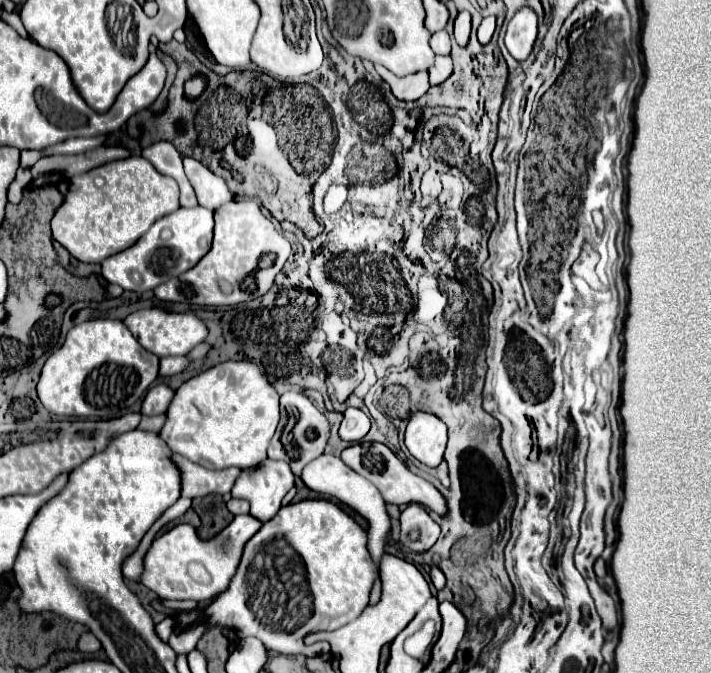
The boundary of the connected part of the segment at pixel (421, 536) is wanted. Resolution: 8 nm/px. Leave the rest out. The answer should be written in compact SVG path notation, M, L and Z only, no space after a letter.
M411 503L401 511L401 545L411 551L423 553L429 551L439 539L439 525L429 517L423 505Z

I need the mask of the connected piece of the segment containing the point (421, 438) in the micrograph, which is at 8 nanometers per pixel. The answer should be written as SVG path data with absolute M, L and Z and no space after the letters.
M415 413L405 431L405 445L409 453L427 467L437 467L443 461L447 443L447 427L431 413Z

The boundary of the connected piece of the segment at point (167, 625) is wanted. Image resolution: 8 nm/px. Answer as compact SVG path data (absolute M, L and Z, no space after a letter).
M165 617L161 623L157 623L157 625L155 625L155 629L157 629L157 633L159 633L159 639L167 643L169 635L172 635L176 629L176 622L173 621L171 617Z

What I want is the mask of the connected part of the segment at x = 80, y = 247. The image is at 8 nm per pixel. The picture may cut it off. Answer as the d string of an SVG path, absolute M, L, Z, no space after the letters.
M127 157L72 177L67 195L51 219L51 231L53 239L75 259L83 263L101 263L131 247L157 219L177 209L179 185L175 179L161 175L143 157Z

